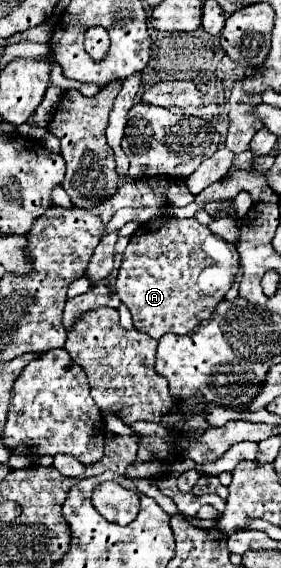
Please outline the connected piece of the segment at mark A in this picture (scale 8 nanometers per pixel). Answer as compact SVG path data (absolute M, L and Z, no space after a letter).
M156 217L130 237L116 279L116 293L130 309L134 327L152 339L164 333L188 335L224 299L238 273L238 251L196 219Z

